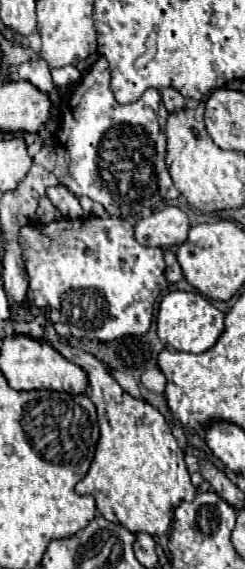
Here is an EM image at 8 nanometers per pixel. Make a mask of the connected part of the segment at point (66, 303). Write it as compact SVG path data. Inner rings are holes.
M122 218L54 220L50 224L28 224L18 232L24 266L28 274L26 306L52 312L52 322L68 324L74 338L98 338L110 342L120 336L142 336L152 322L154 300L168 288L164 278L164 256L160 248L148 248L134 240L134 228Z

